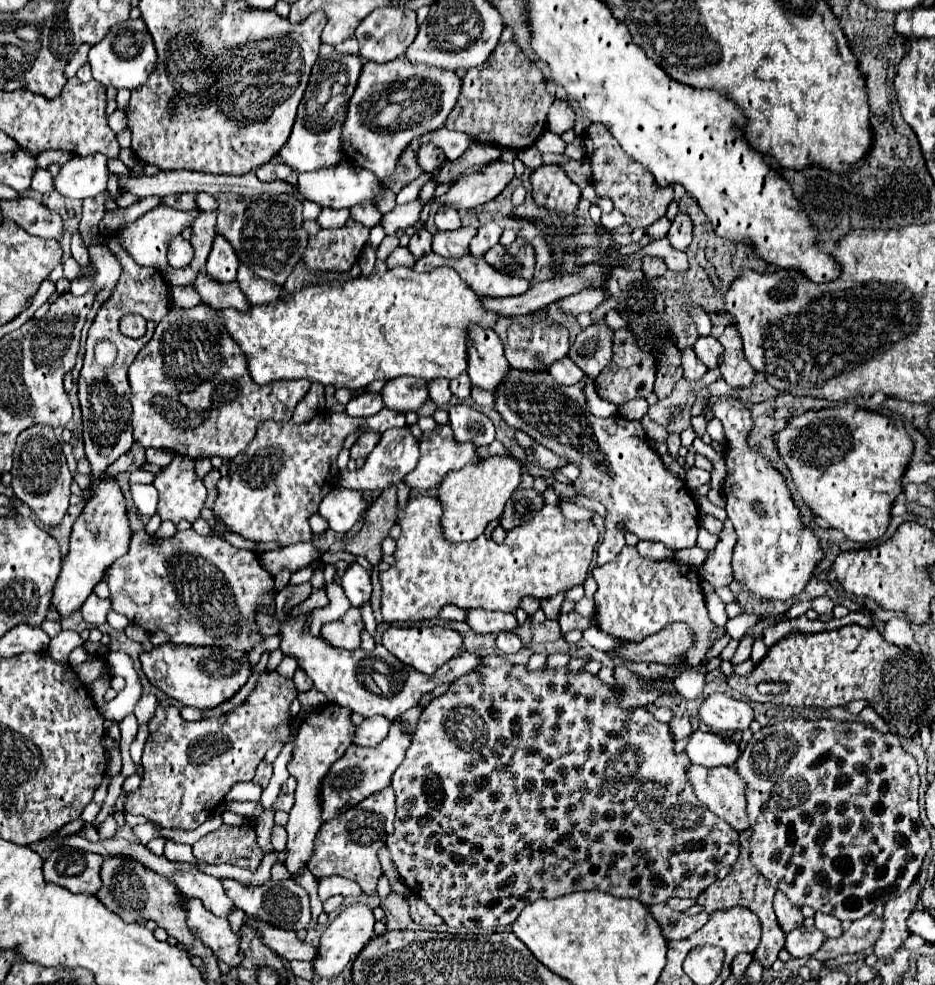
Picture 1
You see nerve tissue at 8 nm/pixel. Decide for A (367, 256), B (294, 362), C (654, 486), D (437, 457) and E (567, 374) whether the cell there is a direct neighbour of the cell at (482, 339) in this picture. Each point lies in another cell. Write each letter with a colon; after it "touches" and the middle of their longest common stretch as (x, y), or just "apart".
A: apart
B: touches (467, 342)
C: touches (503, 381)
D: apart
E: apart

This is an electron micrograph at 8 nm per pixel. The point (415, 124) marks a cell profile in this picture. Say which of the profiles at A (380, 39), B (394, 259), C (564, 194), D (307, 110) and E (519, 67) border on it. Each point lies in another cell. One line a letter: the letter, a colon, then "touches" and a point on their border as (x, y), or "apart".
A: touches (384, 61)
B: apart
C: apart
D: touches (346, 110)
E: touches (454, 104)

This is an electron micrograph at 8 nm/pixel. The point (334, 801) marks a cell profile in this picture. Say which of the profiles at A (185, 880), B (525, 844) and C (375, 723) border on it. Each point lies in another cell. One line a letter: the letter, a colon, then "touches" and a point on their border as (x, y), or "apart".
A: apart
B: touches (401, 761)
C: touches (377, 743)

